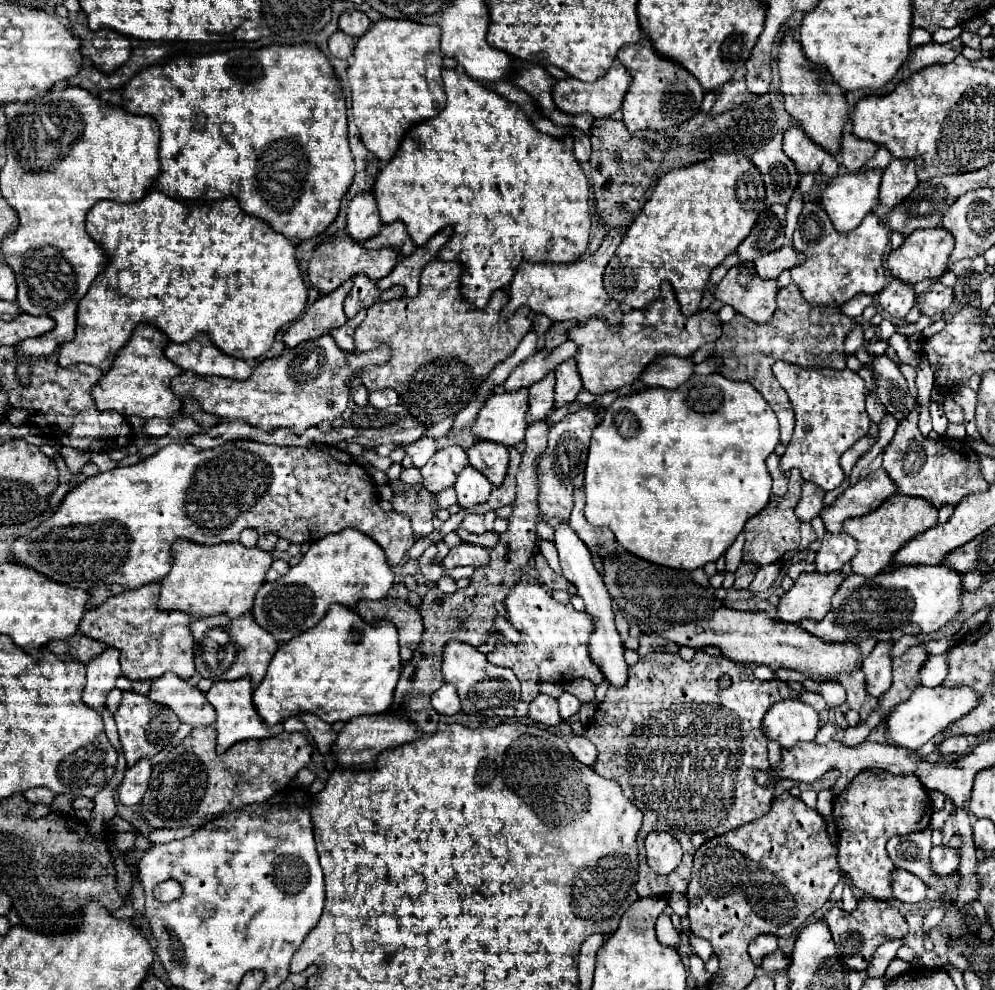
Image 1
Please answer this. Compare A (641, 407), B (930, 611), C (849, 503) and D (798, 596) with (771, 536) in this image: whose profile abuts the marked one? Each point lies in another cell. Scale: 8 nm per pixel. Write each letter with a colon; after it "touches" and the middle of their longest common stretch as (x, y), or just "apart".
A: touches (757, 513)
B: apart
C: apart
D: apart

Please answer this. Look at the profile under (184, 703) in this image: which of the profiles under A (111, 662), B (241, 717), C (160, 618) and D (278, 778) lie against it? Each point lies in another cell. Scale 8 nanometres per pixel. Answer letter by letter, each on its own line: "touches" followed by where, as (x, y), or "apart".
A: apart
B: touches (212, 707)
C: touches (173, 674)
D: touches (203, 725)

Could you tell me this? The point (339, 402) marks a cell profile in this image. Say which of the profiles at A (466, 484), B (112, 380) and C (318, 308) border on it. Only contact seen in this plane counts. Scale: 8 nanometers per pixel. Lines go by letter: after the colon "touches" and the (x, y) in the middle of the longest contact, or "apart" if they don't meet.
A: apart
B: touches (172, 388)
C: touches (308, 339)

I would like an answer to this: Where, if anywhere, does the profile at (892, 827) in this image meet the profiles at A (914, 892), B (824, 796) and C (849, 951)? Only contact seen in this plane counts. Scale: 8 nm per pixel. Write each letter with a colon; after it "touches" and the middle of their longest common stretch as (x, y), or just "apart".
A: touches (891, 883)
B: touches (832, 806)
C: touches (877, 899)

